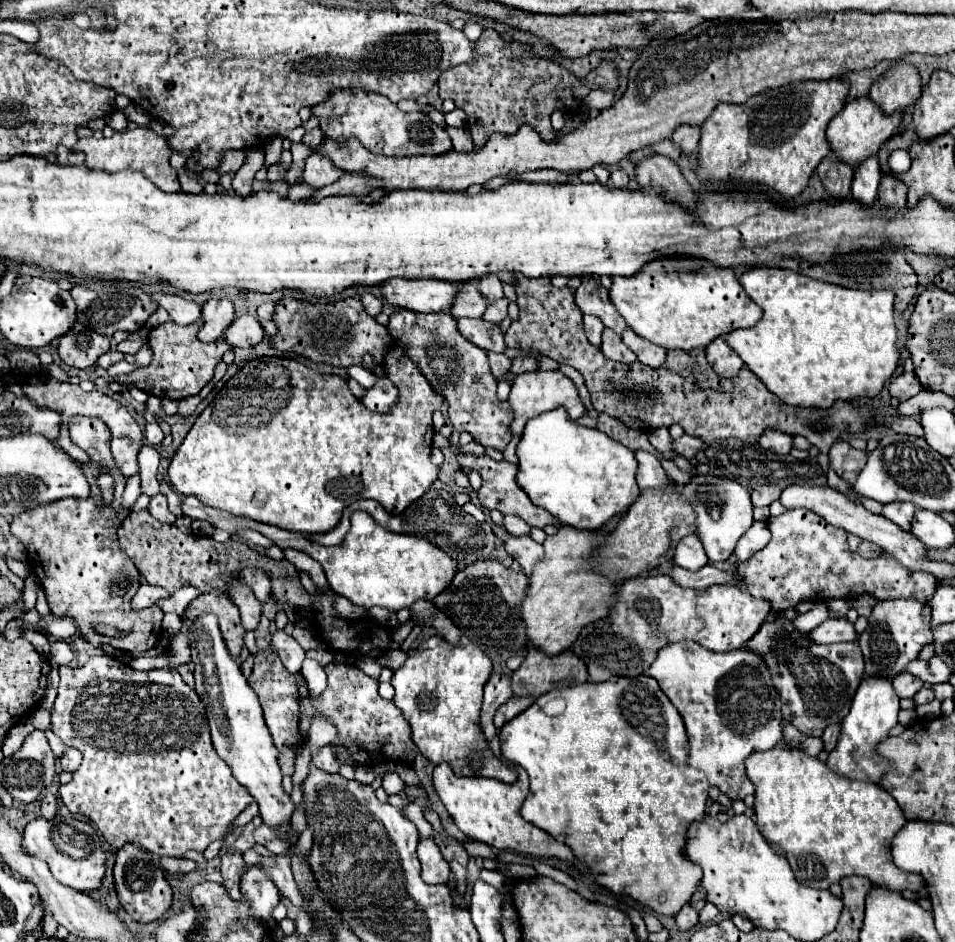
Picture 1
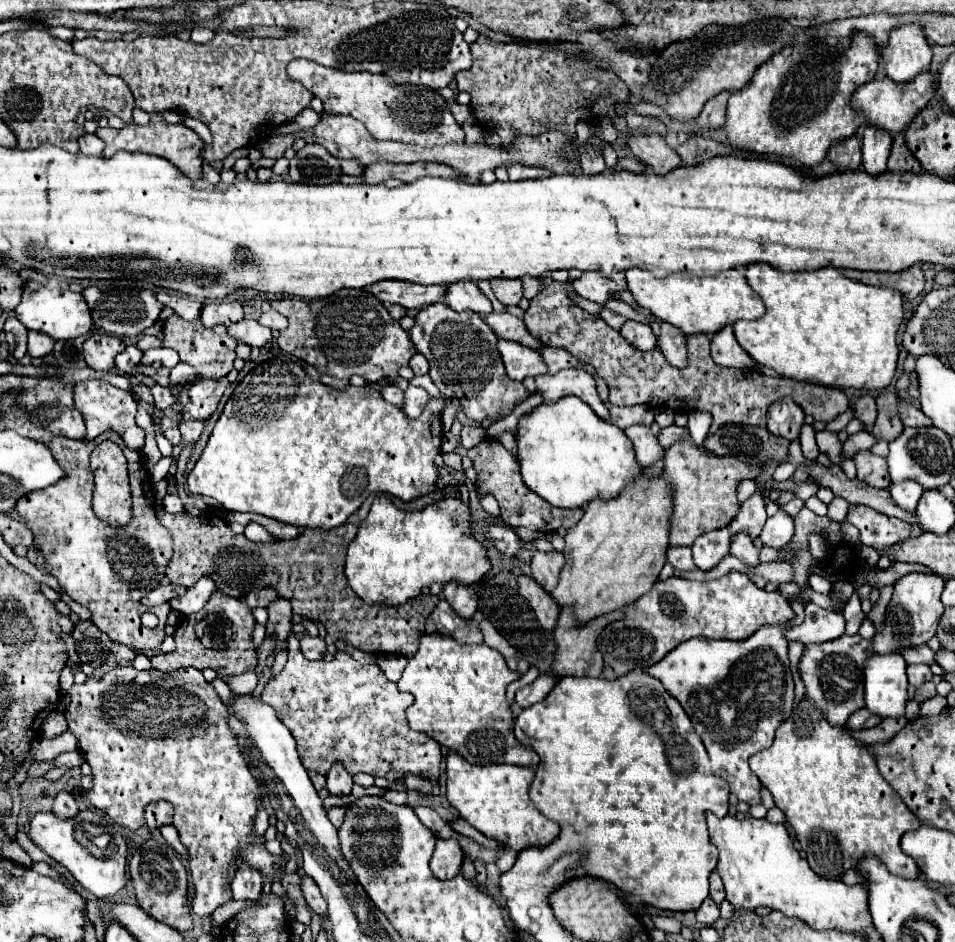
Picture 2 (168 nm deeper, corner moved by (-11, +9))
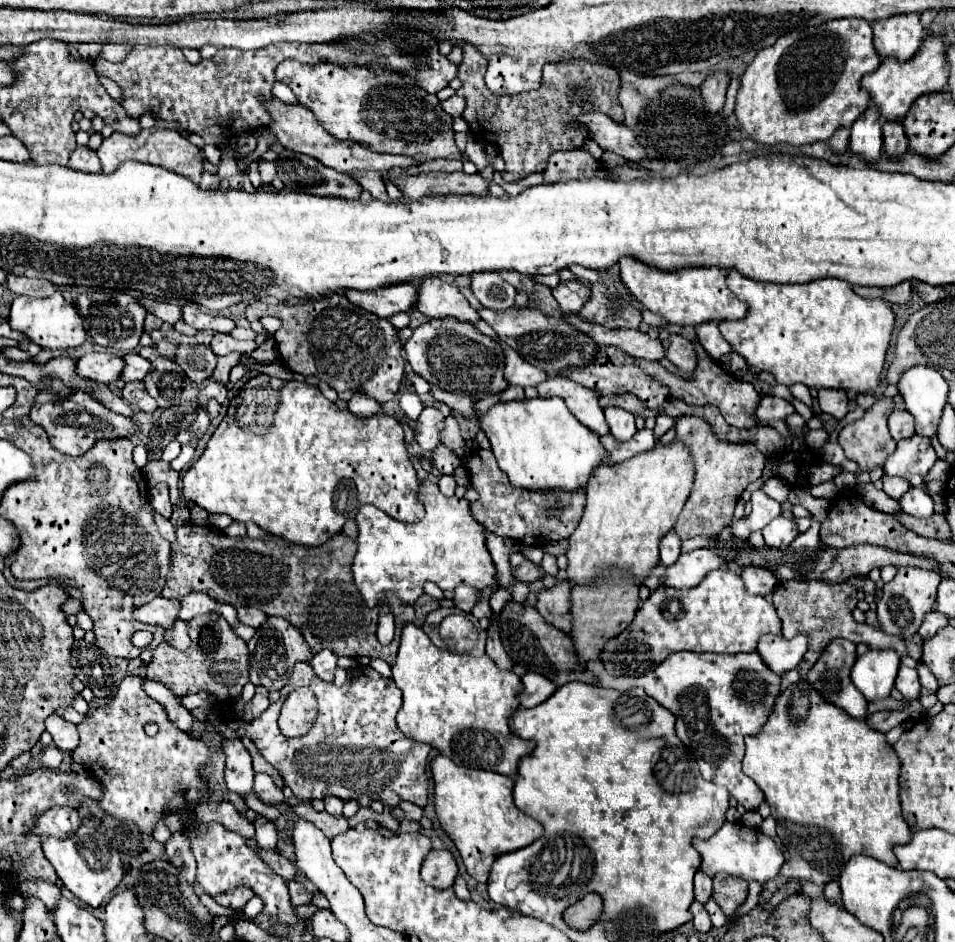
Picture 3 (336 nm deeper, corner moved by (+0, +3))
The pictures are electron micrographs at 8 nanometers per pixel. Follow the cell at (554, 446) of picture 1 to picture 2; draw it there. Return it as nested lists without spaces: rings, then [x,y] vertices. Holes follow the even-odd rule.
[[[564,396],[558,402],[540,404],[532,412],[524,414],[518,420],[516,444],[518,444],[516,460],[520,464],[520,474],[524,474],[522,476],[524,484],[538,496],[542,496],[546,502],[560,508],[582,508],[592,498],[602,500],[614,498],[626,484],[634,482],[636,474],[640,474],[640,466],[636,462],[634,448],[628,436],[612,422],[598,418],[594,410],[576,396]]]

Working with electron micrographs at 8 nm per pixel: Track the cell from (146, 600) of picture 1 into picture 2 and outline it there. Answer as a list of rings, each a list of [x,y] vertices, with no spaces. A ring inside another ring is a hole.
[[[164,580],[156,590],[152,590],[150,594],[146,594],[140,602],[142,602],[144,606],[158,606],[158,604],[170,602],[170,600],[176,598],[176,596],[182,596],[184,592],[186,592],[186,588],[176,586],[176,584],[168,582],[168,580]]]

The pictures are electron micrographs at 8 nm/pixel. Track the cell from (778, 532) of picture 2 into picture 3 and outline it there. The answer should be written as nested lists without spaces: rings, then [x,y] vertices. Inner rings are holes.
[[[777,516],[775,520],[771,520],[765,528],[763,528],[763,538],[765,538],[765,544],[769,548],[787,548],[789,542],[797,536],[797,528],[791,520],[783,518],[783,516]]]

